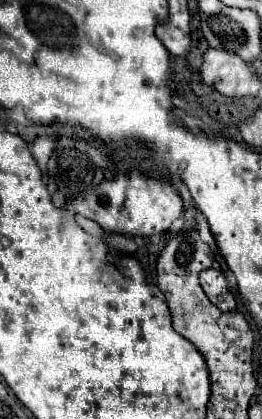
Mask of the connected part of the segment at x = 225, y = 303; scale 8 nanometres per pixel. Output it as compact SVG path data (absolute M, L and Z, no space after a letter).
M206 269L200 273L200 285L204 289L204 293L208 295L208 299L222 311L230 311L236 309L236 297L230 291L228 279L224 275L224 271L220 269Z

